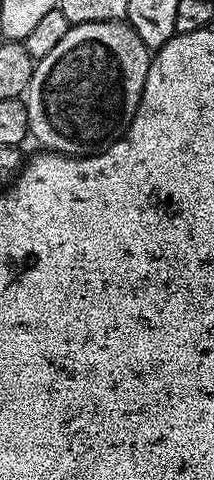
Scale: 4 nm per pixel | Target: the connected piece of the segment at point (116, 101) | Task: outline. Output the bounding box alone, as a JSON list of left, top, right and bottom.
[25,21,152,156]

